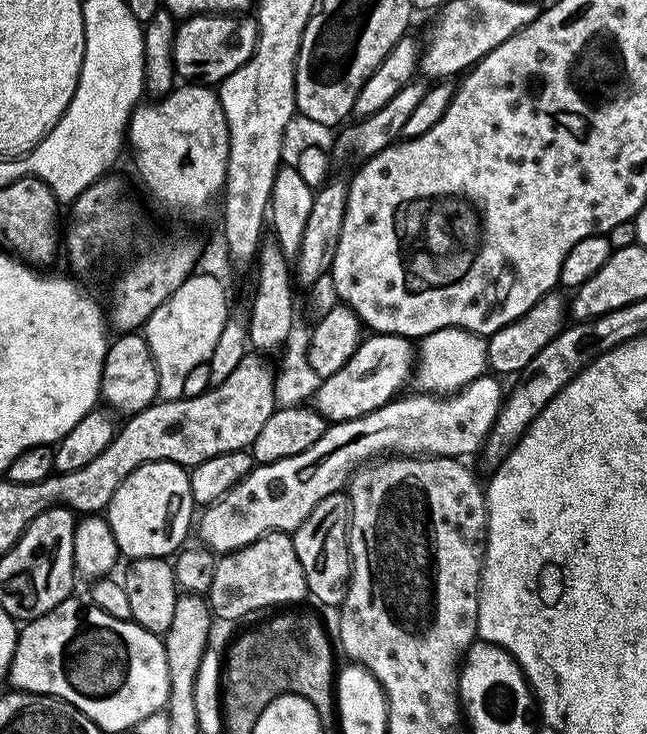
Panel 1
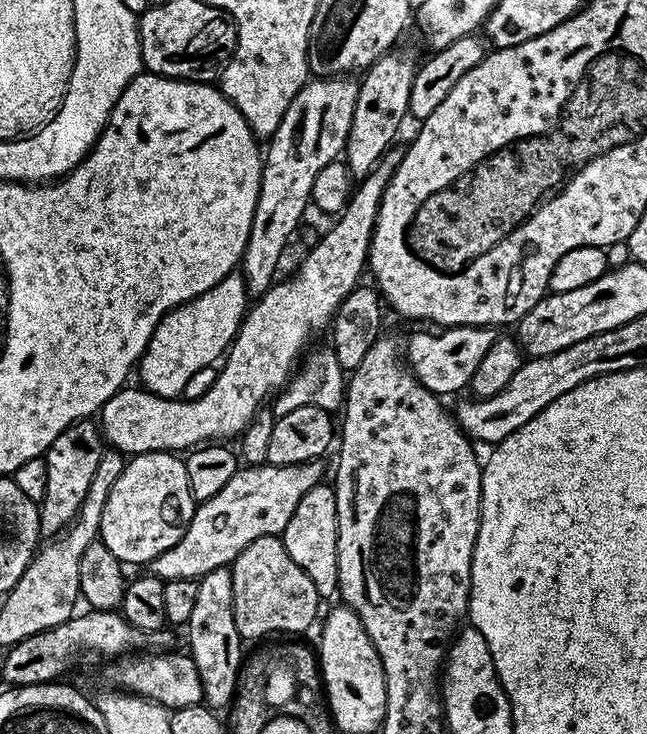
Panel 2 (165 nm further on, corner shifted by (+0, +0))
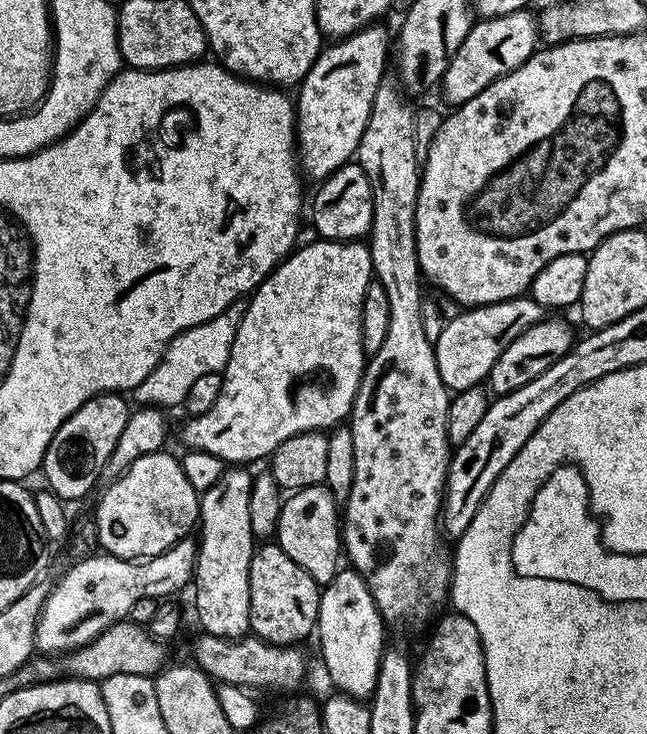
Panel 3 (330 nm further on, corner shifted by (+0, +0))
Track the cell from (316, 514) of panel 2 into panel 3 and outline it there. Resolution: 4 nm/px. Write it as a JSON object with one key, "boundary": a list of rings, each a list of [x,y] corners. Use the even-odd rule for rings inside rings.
{"boundary":[[[324,484],[293,491],[289,496],[292,497],[289,500],[287,497],[280,506],[275,539],[316,584],[328,584],[342,568],[342,512],[338,501]]]}

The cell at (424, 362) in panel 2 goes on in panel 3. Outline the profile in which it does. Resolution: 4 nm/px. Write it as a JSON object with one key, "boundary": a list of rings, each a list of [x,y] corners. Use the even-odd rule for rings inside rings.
{"boundary":[[[527,295],[497,304],[482,304],[478,308],[460,310],[453,320],[449,319],[445,323],[442,334],[438,334],[434,341],[438,374],[442,382],[453,393],[483,385],[502,350],[506,350],[506,346],[510,346],[510,342],[514,342],[522,330],[545,319],[545,316],[545,308]]]}

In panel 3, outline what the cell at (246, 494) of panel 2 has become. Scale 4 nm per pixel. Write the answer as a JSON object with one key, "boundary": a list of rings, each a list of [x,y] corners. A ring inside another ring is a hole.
{"boundary":[[[185,538],[174,542],[162,554],[123,560],[120,556],[88,554],[60,581],[51,585],[38,622],[36,623],[36,648],[44,654],[63,654],[96,640],[111,624],[119,624],[130,614],[130,606],[138,598],[157,602],[175,597],[184,587],[191,585],[196,570],[195,539]]]}

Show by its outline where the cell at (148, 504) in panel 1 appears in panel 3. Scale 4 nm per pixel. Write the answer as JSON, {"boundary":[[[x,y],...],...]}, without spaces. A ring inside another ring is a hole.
{"boundary":[[[168,450],[138,458],[130,470],[103,491],[104,497],[94,512],[94,519],[99,547],[109,556],[120,556],[123,560],[157,556],[197,527],[200,496],[194,486],[186,482],[180,460],[172,457]]]}

